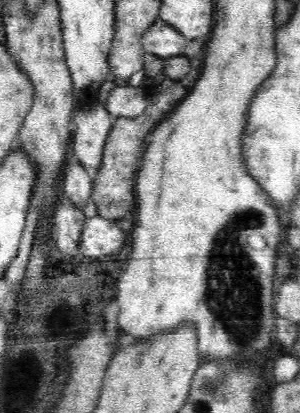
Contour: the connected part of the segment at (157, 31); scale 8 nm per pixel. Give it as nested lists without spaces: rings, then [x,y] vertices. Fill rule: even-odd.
[[[158,18],[152,23],[150,28],[144,32],[141,38],[146,53],[162,57],[173,57],[184,54],[186,48],[186,38],[172,26]]]

